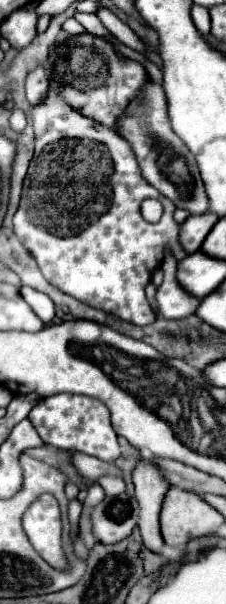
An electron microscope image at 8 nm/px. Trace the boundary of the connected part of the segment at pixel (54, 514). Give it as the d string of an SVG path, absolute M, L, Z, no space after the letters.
M40 495L24 513L24 531L34 545L38 553L42 553L48 561L48 565L54 565L60 571L68 571L68 559L62 549L62 521L60 521L60 509L58 501L52 495Z

